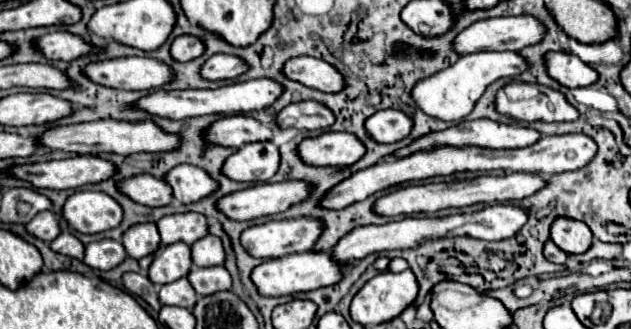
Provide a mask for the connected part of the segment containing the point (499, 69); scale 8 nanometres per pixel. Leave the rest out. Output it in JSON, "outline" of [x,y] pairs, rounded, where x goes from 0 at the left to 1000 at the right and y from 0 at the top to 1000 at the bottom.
{"outline":[[[811,155],[748,161],[748,167],[729,173],[716,204],[691,222],[672,246],[662,246],[656,258],[653,289],[656,289],[659,319],[675,350],[685,350],[700,368],[732,368],[751,331],[751,313],[761,301],[761,289],[767,283],[767,271],[777,252],[783,252],[786,240],[796,240],[796,234],[815,234],[818,222],[830,222],[830,216],[837,216],[837,185],[830,185],[830,173],[824,173],[824,161],[811,161]]]}

